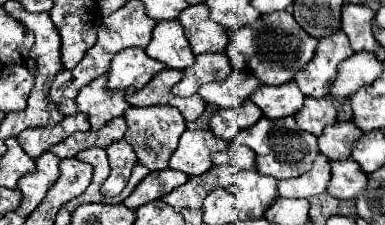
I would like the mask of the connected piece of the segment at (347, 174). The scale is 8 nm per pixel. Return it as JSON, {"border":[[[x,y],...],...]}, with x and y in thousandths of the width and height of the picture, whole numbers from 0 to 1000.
{"border":[[[891,707],[891,716],[860,716],[860,796],[849,822],[849,849],[875,884],[917,884],[943,849],[953,813],[953,769],[938,760],[932,724],[922,707]]]}

